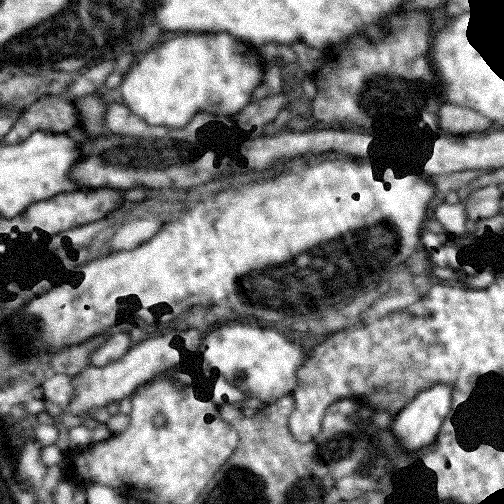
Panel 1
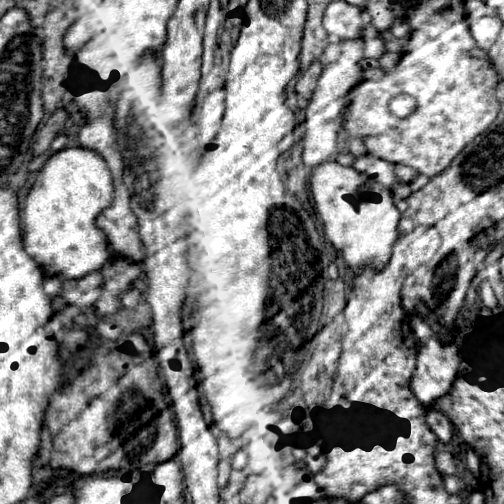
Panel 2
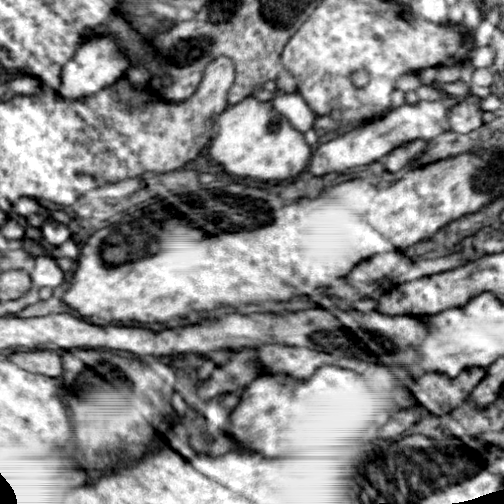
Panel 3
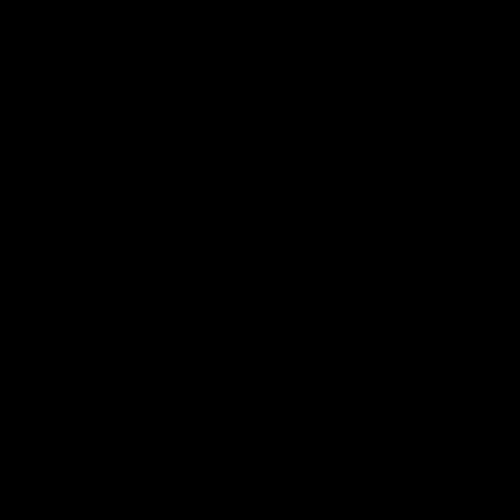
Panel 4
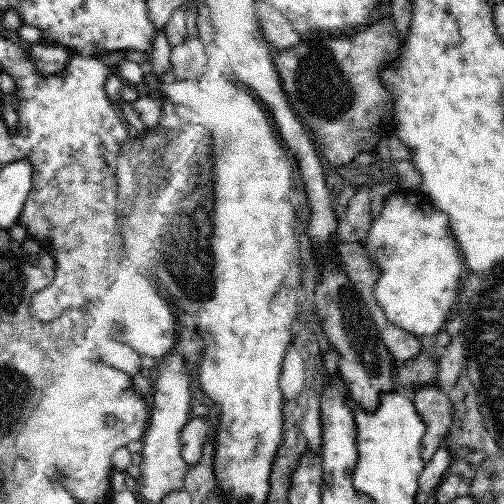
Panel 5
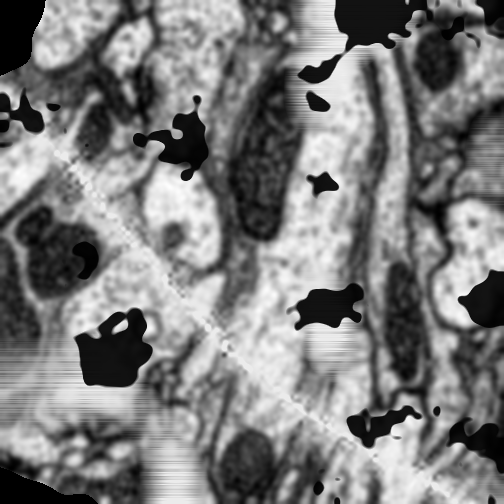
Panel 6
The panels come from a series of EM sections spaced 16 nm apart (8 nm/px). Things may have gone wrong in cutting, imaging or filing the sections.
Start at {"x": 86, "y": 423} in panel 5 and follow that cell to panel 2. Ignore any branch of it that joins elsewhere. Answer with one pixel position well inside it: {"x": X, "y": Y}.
{"x": 457, "y": 85}

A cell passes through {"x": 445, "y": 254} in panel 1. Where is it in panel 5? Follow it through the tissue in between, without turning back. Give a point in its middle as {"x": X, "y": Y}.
{"x": 150, "y": 108}

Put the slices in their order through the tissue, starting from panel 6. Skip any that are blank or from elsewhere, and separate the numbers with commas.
6, 2, 3, 1, 5

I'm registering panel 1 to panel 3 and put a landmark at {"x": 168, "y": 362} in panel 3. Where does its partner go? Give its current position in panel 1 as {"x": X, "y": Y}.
{"x": 319, "y": 123}

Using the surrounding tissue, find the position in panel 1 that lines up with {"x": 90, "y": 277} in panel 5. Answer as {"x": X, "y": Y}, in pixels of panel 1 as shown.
{"x": 315, "y": 373}

